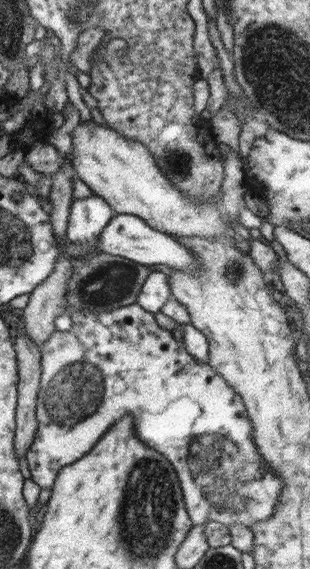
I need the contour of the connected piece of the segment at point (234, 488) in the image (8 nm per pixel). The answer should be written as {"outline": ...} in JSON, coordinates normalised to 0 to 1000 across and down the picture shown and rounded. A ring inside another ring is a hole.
{"outline":[[[442,533],[329,550],[271,548],[258,545],[258,548],[226,552],[226,559],[232,561],[232,575],[226,580],[181,580],[135,605],[129,680],[119,691],[119,703],[113,705],[123,754],[84,800],[100,840],[132,859],[165,858],[184,831],[194,828],[194,821],[226,817],[245,807],[258,807],[268,800],[277,800],[297,789],[297,784],[342,761],[348,752],[361,750],[374,740],[387,740],[394,733],[419,729],[432,736],[426,743],[432,743],[442,770],[458,773],[477,786],[519,796],[561,819],[587,858],[597,893],[626,924],[655,923],[677,914],[690,914],[723,919],[739,926],[765,919],[768,923],[790,923],[800,928],[813,928],[823,919],[858,916],[881,903],[887,889],[900,882],[900,870],[906,870],[906,859],[913,859],[913,845],[881,830],[881,824],[858,814],[845,800],[839,800],[829,779],[816,770],[813,743],[806,743],[806,736],[797,733],[781,699],[729,673],[726,666],[710,663],[677,645],[674,638],[626,633],[600,619],[594,599],[568,599],[555,589],[555,582],[516,576],[500,564],[497,552],[465,547]]]}

